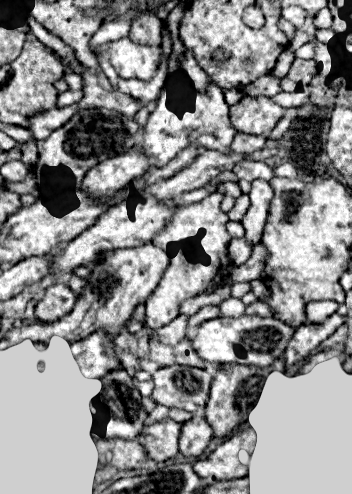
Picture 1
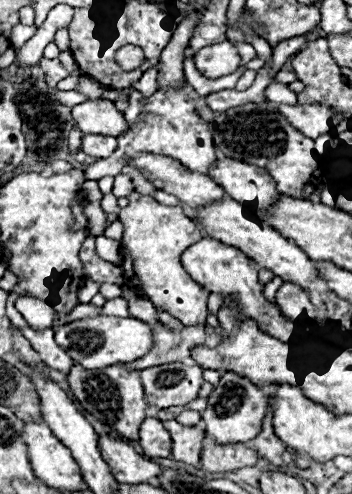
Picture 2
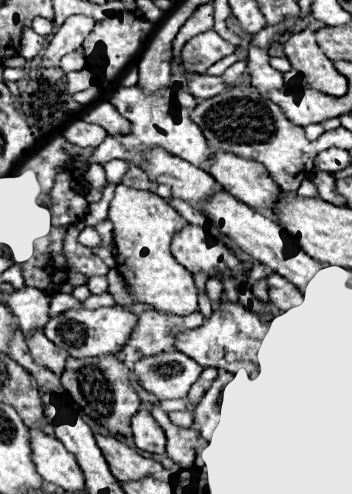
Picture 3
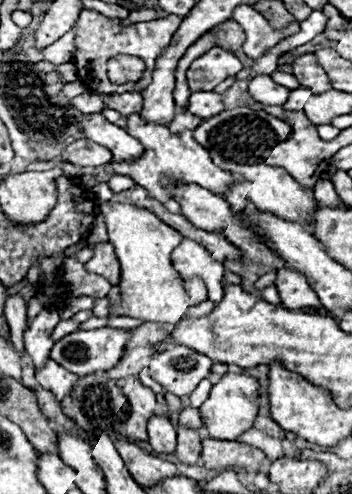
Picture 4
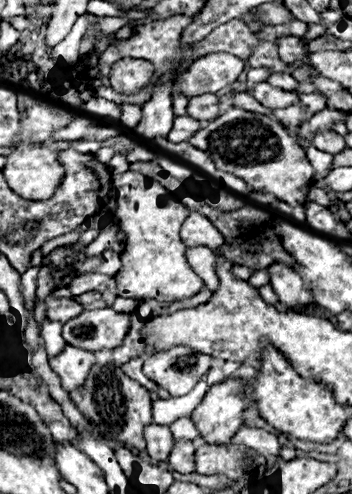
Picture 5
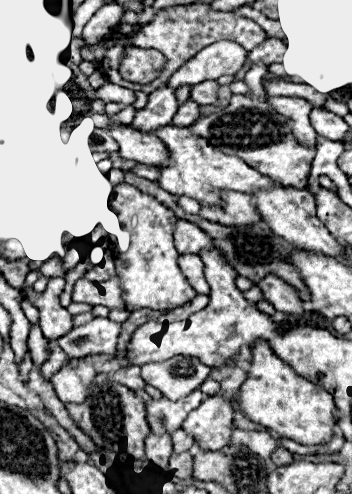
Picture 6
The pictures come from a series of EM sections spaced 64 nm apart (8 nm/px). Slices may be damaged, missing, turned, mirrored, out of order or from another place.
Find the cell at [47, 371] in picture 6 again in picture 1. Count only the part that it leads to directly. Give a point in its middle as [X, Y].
[315, 312]

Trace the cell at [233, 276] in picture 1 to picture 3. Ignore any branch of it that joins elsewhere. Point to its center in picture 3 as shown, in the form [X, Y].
[81, 260]

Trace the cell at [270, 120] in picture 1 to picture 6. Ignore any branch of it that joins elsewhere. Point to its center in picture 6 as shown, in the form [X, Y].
[146, 149]

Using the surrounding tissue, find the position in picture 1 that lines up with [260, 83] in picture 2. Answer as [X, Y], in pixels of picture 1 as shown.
[91, 83]

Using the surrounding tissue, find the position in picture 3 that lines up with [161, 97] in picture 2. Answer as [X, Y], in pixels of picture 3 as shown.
[148, 85]

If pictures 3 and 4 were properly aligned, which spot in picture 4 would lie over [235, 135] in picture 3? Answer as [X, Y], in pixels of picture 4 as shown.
[242, 156]

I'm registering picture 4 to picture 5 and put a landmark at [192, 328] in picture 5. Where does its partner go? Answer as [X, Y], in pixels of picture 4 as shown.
[194, 330]

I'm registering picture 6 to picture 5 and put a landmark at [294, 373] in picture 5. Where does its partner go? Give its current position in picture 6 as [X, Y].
[291, 381]

